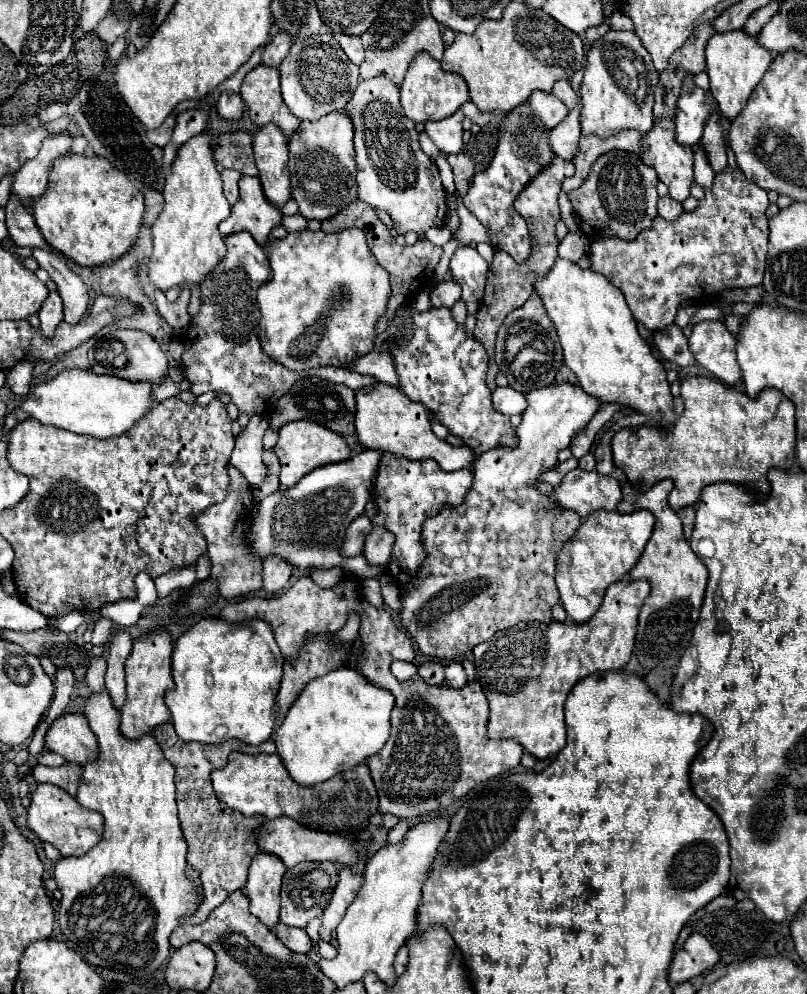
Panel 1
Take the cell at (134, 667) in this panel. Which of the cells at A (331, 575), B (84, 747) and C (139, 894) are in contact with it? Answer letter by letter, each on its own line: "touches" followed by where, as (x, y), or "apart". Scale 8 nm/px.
A: apart
B: apart
C: touches (127, 737)

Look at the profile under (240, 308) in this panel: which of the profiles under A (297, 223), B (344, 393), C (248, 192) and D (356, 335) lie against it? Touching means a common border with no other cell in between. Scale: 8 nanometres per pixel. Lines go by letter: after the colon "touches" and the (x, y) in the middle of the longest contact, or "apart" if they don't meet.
A: apart
B: touches (284, 395)
C: touches (250, 235)
D: touches (260, 342)

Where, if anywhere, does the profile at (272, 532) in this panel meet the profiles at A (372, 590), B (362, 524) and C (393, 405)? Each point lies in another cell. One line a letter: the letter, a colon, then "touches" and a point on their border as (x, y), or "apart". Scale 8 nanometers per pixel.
A: touches (370, 577)
B: touches (344, 536)
C: touches (373, 450)

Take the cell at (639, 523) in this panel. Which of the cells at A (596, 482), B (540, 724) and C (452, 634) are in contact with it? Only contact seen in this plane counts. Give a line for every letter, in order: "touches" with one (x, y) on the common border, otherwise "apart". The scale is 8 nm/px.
A: touches (598, 509)
B: touches (599, 605)
C: touches (557, 559)

